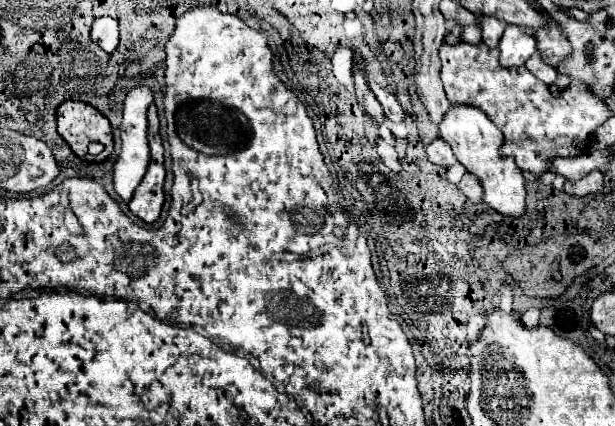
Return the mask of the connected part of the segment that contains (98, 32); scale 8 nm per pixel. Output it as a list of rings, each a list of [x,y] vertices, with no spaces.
[[[110,16],[96,18],[90,28],[90,38],[96,42],[104,52],[112,54],[118,46],[118,22]]]

